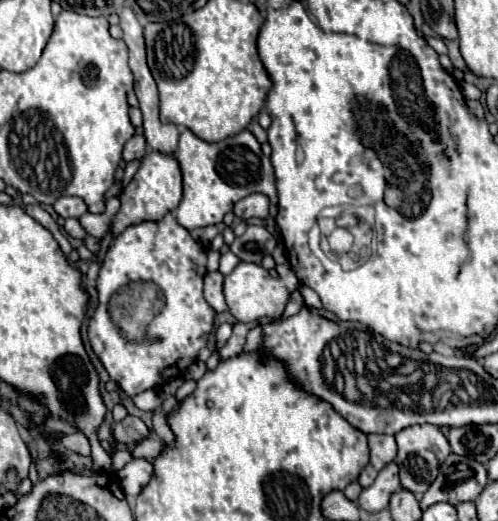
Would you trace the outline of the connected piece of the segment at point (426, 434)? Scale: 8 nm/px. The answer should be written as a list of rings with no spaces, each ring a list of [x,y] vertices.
[[[415,425],[415,427],[405,427],[395,435],[397,441],[397,457],[395,463],[399,465],[399,475],[401,475],[401,485],[409,491],[413,491],[417,497],[421,497],[421,489],[429,489],[429,485],[435,481],[439,473],[439,465],[443,459],[451,453],[447,437],[441,433],[439,427],[435,425]]]

